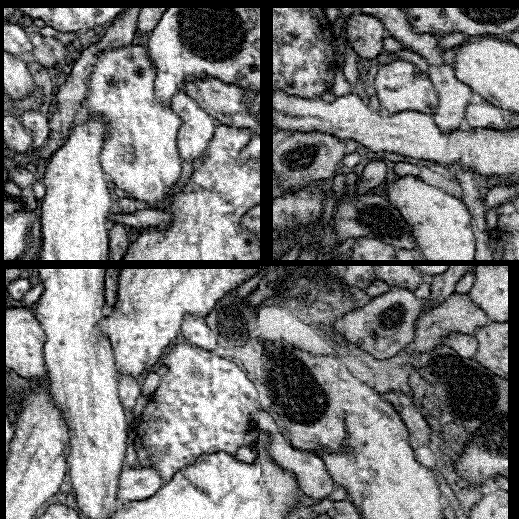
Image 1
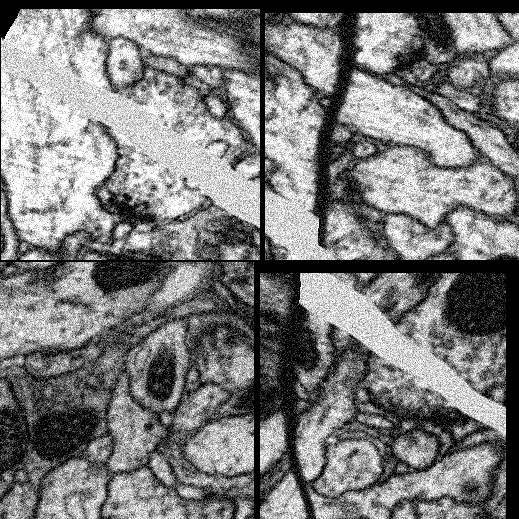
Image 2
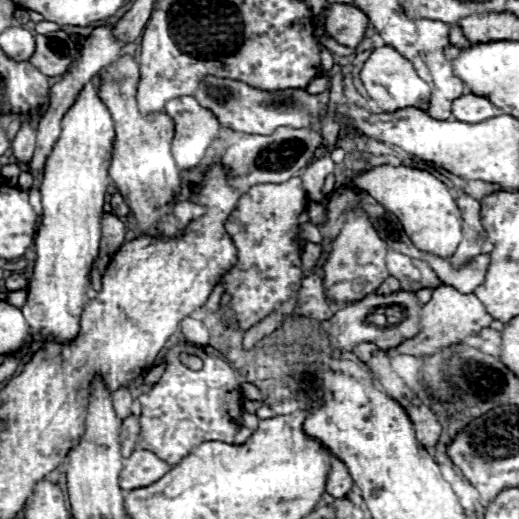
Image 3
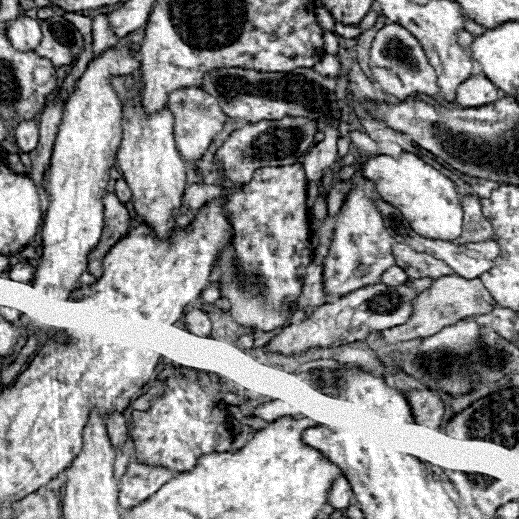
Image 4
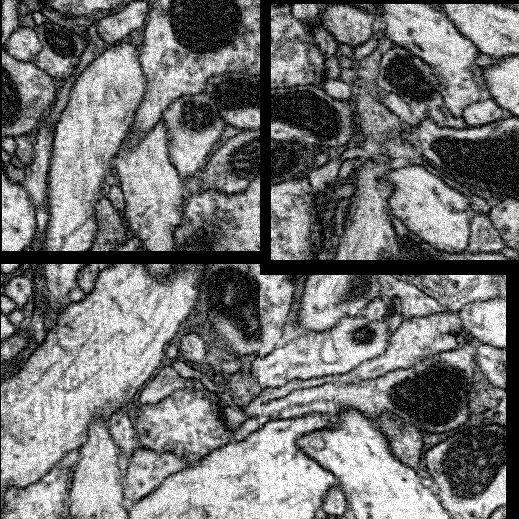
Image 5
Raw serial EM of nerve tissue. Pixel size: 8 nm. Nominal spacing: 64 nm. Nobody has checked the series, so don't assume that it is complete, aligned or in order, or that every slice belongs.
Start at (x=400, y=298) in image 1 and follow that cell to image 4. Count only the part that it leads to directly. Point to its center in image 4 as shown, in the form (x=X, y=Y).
(x=377, y=307)

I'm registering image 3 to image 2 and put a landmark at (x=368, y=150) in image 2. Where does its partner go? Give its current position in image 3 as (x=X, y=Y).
(x=121, y=197)

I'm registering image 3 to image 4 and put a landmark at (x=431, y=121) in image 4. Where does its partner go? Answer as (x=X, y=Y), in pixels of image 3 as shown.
(x=427, y=134)

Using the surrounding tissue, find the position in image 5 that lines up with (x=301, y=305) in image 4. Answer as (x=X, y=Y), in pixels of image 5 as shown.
(x=284, y=332)

